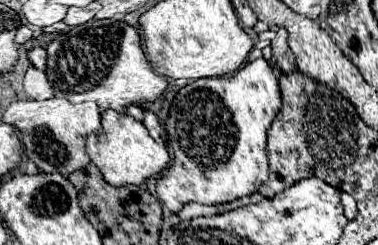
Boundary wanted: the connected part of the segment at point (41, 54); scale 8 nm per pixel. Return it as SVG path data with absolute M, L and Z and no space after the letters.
M40 46L32 48L32 50L28 52L28 60L30 60L30 64L32 64L34 68L44 70L44 68L46 68L46 50L40 48Z

